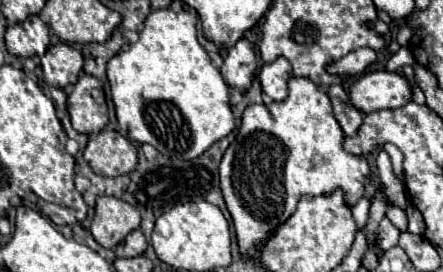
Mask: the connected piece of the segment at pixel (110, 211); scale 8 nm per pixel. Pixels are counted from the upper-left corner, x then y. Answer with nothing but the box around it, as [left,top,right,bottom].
[92,197,140,249]

